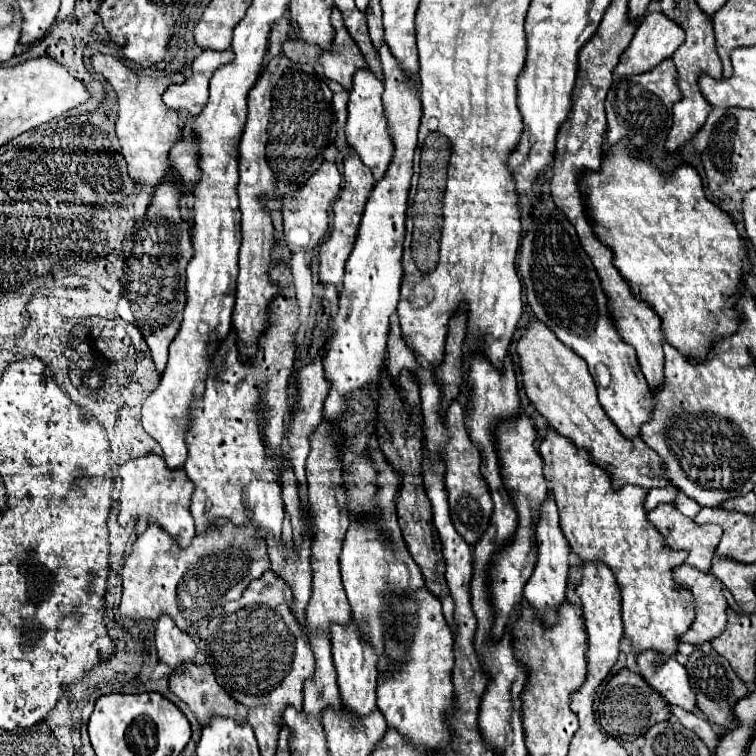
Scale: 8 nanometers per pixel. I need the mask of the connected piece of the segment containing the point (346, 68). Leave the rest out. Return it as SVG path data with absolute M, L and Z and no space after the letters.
M334 7L332 9L332 27L334 27L334 39L328 51L324 51L318 57L318 63L322 67L322 73L332 79L338 81L344 89L352 87L352 75L356 73L356 69L364 69L366 61L360 53L360 49L356 47L354 39L350 37L350 33L346 31L340 11Z

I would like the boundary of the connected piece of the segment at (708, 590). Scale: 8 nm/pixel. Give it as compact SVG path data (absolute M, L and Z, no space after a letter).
M680 565L674 571L674 583L686 587L694 599L694 625L682 635L682 641L700 645L712 641L726 627L726 599L722 595L722 583L712 573L702 573L690 565Z

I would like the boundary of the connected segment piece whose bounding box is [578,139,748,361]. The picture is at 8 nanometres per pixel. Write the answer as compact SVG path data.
M620 139L618 145L608 147L600 171L586 171L580 177L578 189L586 199L586 215L592 231L612 249L614 265L636 297L660 315L662 333L670 345L678 347L692 361L702 361L714 339L734 333L738 327L734 301L740 295L738 287L748 269L746 243L740 239L732 219L706 199L702 179L692 165L682 163L672 173L664 173L652 161L642 159L628 139Z

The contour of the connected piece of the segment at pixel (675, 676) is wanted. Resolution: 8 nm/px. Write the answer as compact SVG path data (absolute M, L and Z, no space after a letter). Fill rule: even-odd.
M644 651L638 655L638 667L644 681L656 689L668 703L678 705L686 711L696 707L694 691L688 685L688 675L684 665L680 665L674 657L668 661L658 651Z

